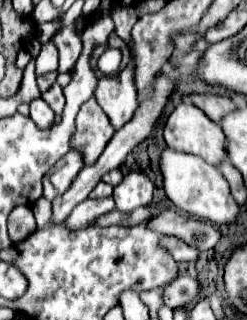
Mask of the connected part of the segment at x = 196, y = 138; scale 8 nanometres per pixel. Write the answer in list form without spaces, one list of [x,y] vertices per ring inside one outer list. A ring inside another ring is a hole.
[[[183,100],[167,118],[163,138],[169,148],[197,154],[217,166],[225,158],[225,134],[197,106]]]

